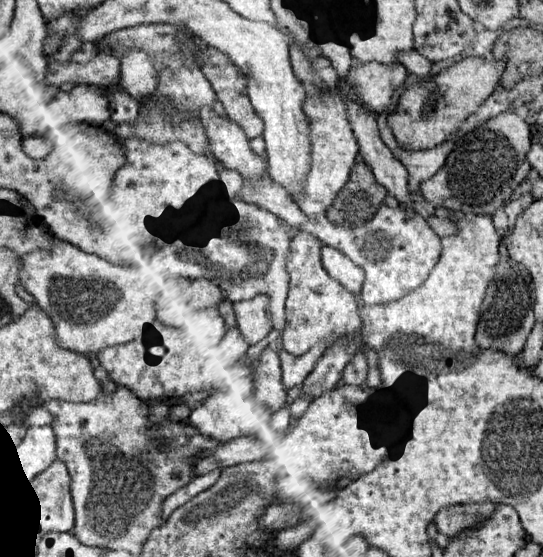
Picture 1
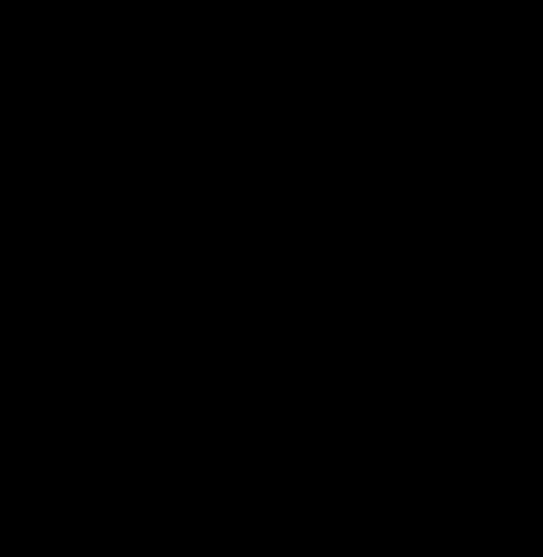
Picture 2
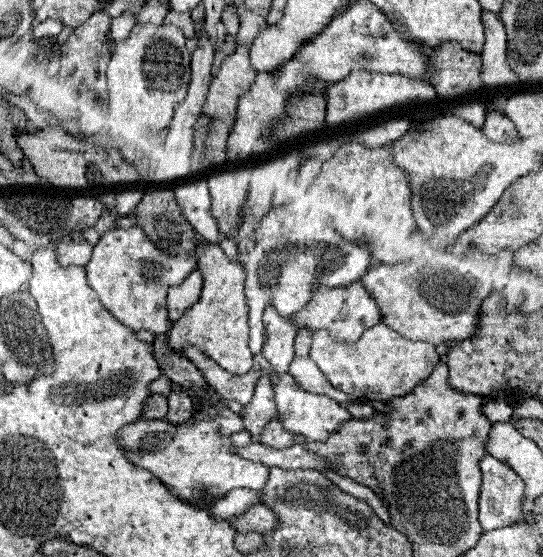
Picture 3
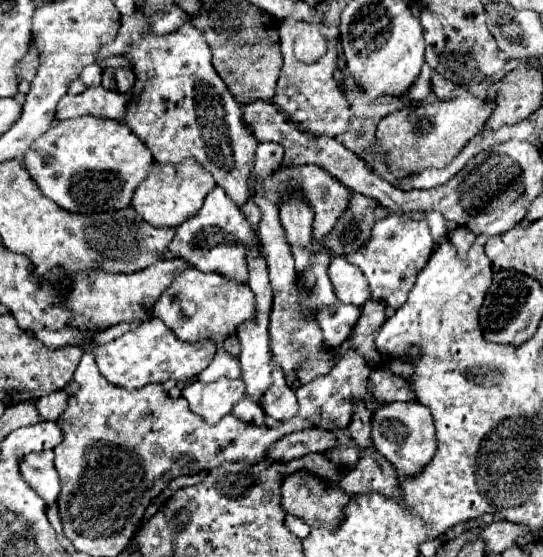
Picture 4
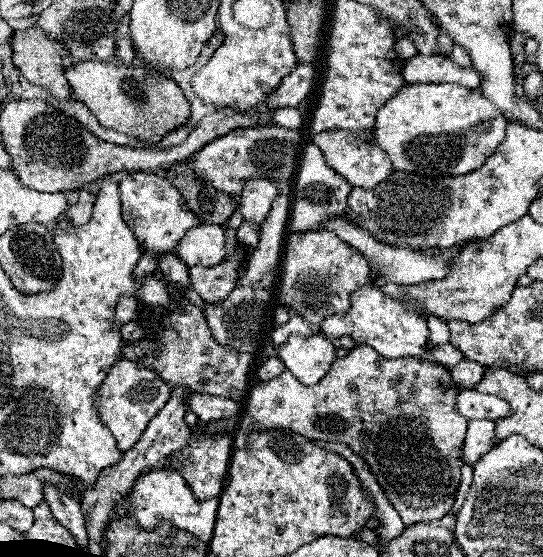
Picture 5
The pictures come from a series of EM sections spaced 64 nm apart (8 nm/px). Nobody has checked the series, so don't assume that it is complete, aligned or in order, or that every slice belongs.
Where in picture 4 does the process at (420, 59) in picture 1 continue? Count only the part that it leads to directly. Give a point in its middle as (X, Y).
(442, 89)

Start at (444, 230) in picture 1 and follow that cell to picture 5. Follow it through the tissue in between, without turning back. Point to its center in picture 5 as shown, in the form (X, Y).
(79, 213)

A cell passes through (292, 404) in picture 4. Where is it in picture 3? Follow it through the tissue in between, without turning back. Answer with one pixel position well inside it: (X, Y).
(260, 411)

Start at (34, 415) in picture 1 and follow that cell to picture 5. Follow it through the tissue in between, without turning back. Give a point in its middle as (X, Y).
(466, 374)

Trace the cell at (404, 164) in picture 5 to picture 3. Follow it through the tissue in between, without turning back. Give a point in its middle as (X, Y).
(454, 174)

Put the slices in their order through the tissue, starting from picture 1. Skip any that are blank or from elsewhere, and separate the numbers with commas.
1, 3, 4, 5

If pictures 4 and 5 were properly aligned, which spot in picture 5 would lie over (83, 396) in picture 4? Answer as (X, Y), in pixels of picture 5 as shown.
(441, 364)

